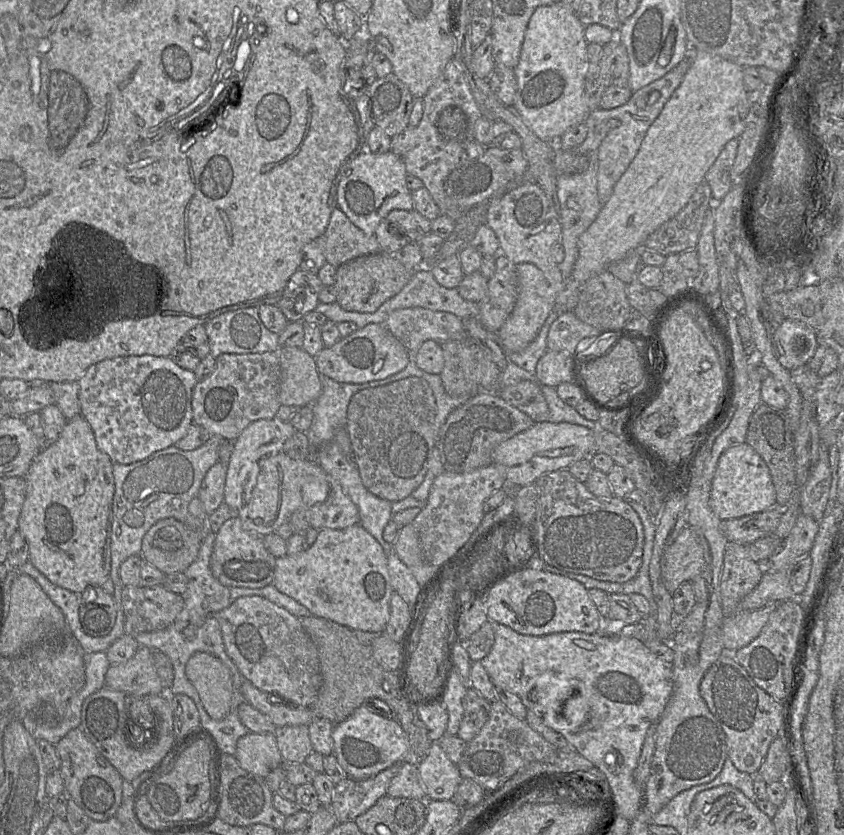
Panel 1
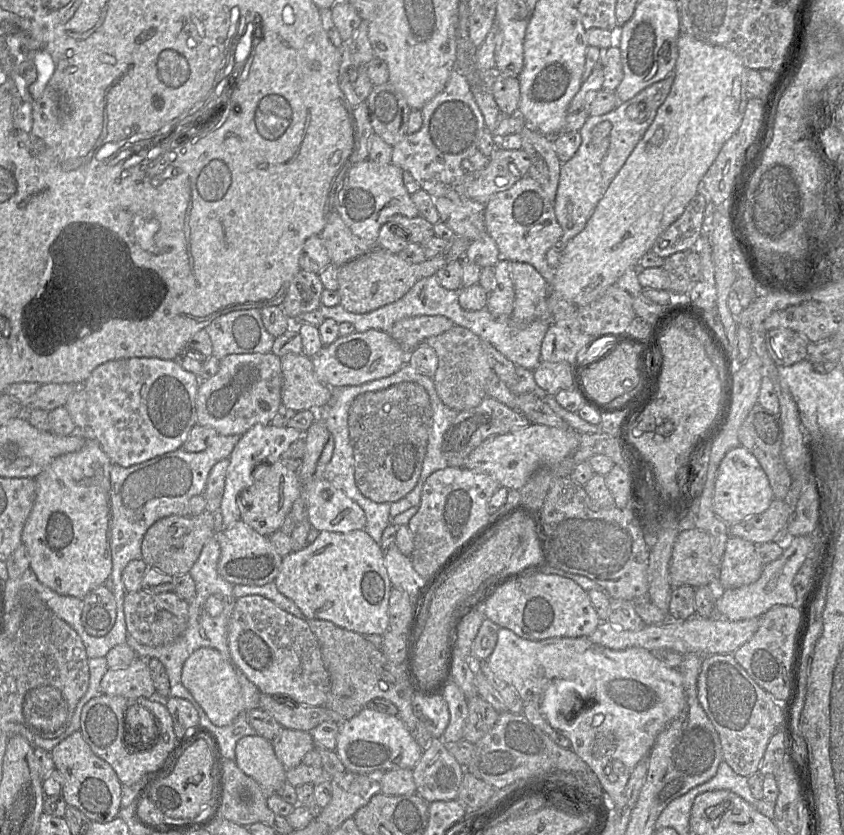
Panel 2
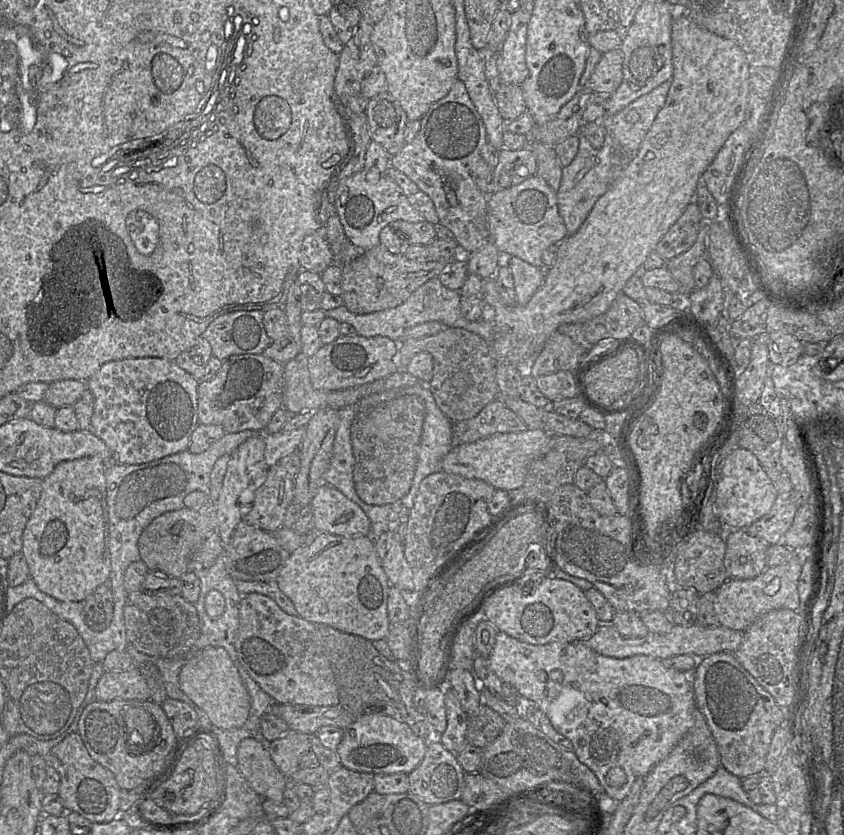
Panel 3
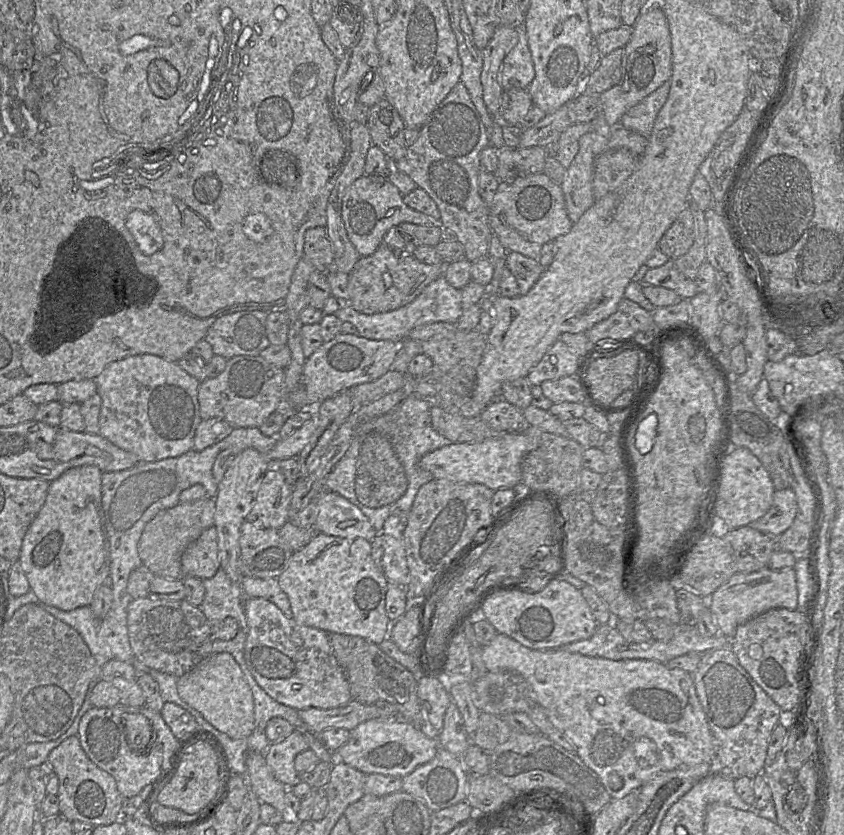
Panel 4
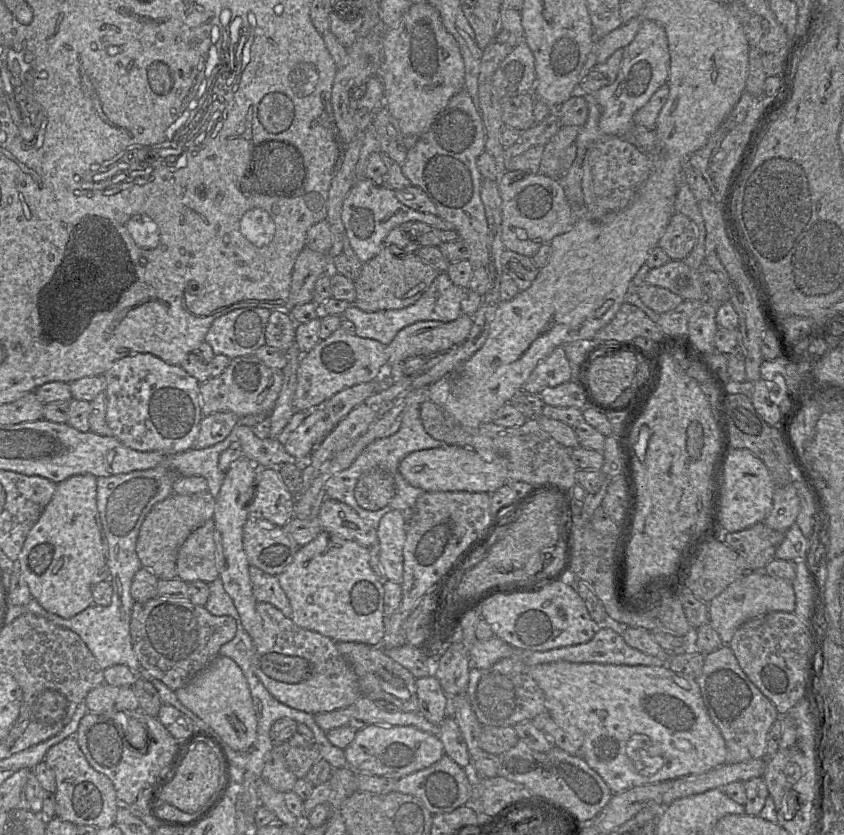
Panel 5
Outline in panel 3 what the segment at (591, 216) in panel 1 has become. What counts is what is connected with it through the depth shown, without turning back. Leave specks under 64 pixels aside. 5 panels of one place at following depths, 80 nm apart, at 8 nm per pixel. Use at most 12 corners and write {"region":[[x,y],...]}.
{"region":[[579,137],[563,167],[557,205],[567,234],[613,181],[613,138]]}

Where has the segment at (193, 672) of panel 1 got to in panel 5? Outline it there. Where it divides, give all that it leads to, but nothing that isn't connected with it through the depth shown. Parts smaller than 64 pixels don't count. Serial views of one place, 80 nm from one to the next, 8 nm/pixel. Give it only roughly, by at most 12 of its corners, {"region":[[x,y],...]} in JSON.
{"region":[[217,656],[179,701],[235,751],[257,738],[247,680]]}

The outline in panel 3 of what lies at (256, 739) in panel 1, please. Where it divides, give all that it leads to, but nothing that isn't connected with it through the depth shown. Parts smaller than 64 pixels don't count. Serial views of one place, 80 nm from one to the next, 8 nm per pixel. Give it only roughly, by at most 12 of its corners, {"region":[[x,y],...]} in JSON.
{"region":[[243,739],[237,769],[262,798],[283,803],[289,780],[266,743]]}

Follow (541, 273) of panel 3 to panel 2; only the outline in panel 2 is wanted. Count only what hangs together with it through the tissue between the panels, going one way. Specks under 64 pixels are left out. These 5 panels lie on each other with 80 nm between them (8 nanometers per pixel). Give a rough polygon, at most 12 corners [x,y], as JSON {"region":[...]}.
{"region":[[510,262],[516,322],[546,316],[549,285],[529,263]]}

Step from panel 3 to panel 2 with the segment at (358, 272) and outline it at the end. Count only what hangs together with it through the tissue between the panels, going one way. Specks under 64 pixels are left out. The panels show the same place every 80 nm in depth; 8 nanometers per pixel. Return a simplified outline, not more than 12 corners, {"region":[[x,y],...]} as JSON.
{"region":[[455,235],[421,263],[375,247],[338,271],[340,304],[368,313],[462,260]]}

